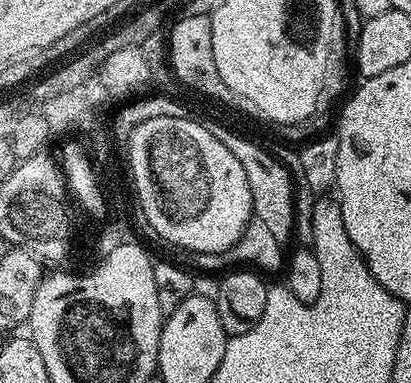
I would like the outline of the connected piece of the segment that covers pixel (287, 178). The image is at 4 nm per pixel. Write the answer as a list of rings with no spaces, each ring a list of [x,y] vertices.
[[[210,120],[208,126],[211,135],[215,135],[215,139],[219,139],[219,143],[223,143],[223,147],[227,147],[235,159],[239,159],[243,175],[247,175],[247,187],[251,187],[253,217],[269,228],[274,239],[288,242],[288,237],[290,239],[294,236],[294,182],[288,170],[270,150],[253,148],[248,136],[241,134],[240,137],[235,130],[217,121]]]

